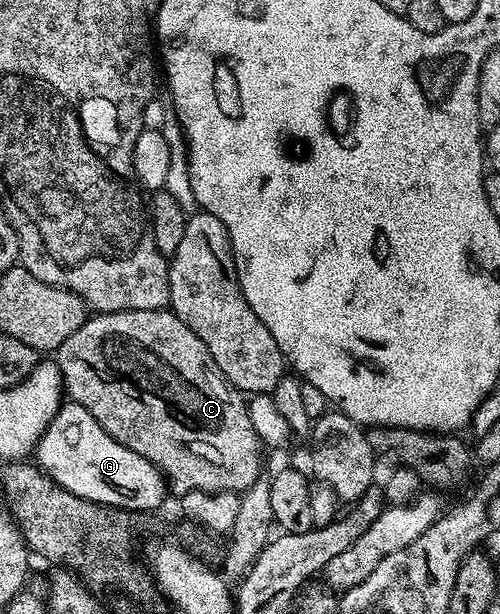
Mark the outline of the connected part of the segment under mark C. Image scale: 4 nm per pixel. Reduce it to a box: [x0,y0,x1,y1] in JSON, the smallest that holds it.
[56,308,263,495]

